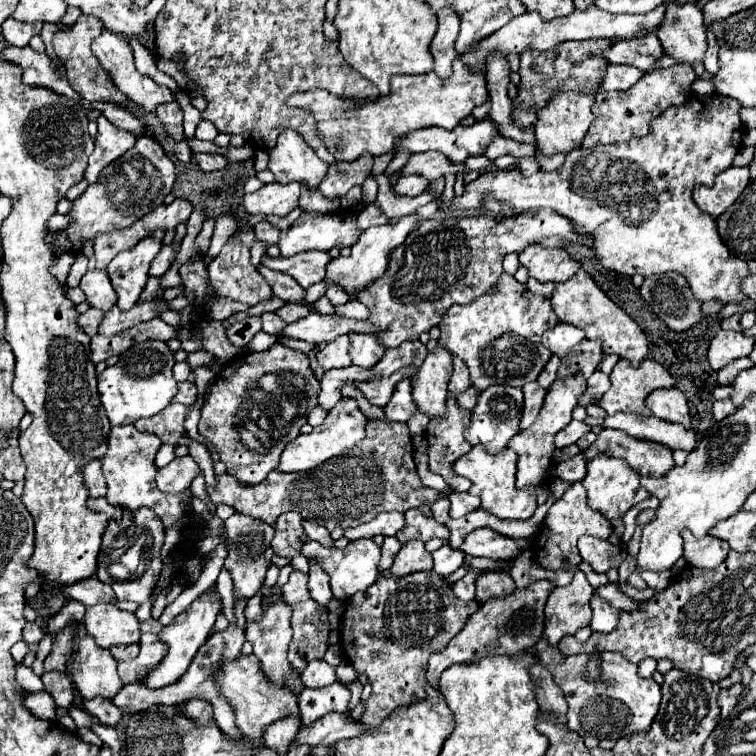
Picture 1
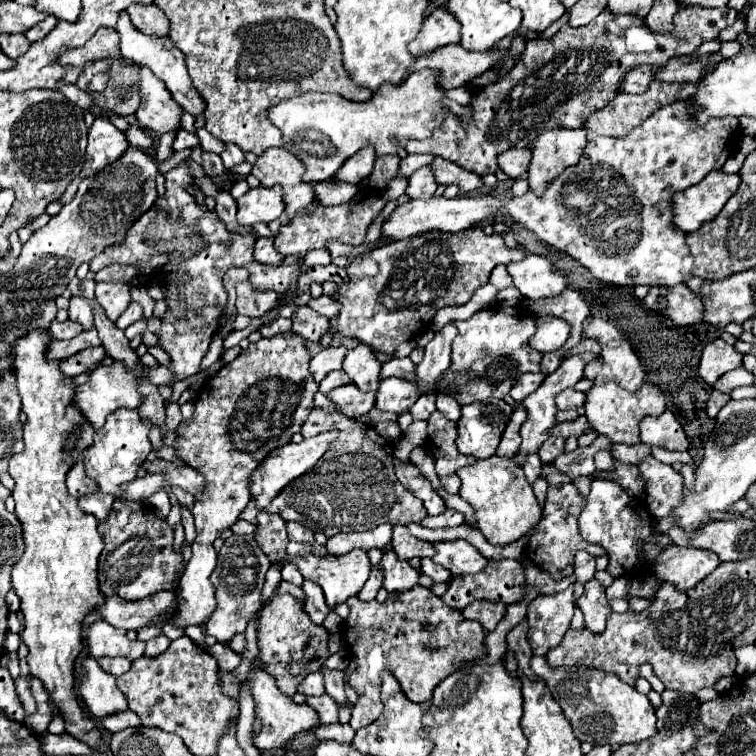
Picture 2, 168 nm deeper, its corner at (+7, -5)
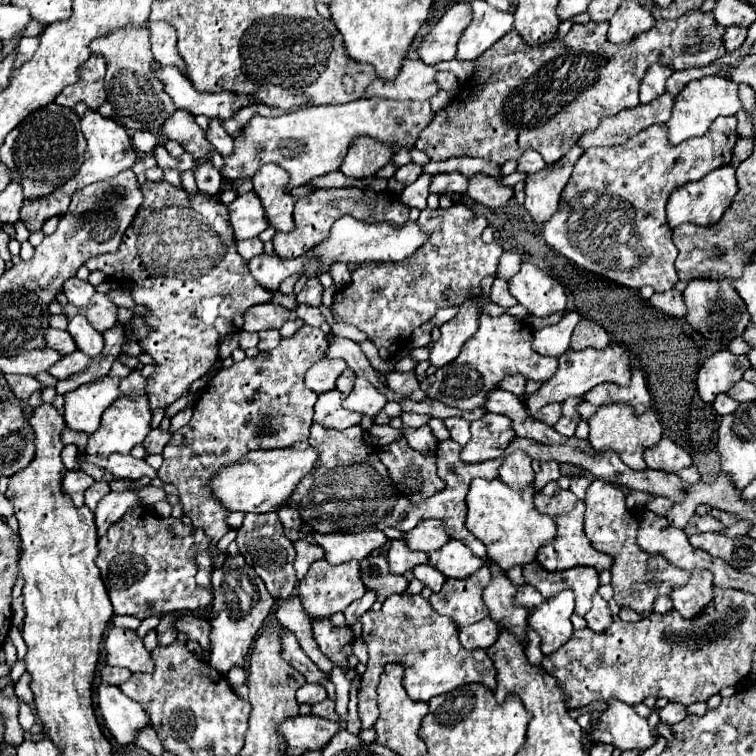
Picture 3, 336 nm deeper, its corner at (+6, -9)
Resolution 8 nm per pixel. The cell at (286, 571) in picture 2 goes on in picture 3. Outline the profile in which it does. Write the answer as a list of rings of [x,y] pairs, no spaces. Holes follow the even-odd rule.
[[[277,513],[245,515],[243,525],[237,529],[237,539],[235,541],[237,541],[239,553],[245,555],[245,561],[249,565],[253,565],[253,569],[257,571],[257,575],[265,581],[267,591],[275,599],[287,599],[293,593],[295,585],[297,585],[295,569],[293,569],[295,549],[293,549],[293,543],[285,537]]]

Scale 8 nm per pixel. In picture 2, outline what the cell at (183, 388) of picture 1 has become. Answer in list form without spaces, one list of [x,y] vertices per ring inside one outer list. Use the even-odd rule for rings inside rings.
[[[172,403],[166,407],[166,421],[164,421],[164,427],[168,427],[168,431],[174,431],[182,421],[182,413],[180,413],[180,405],[178,403]]]

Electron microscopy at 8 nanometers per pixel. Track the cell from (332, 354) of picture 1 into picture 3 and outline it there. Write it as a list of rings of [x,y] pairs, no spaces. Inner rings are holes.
[[[323,357],[319,363],[315,363],[307,375],[305,375],[305,385],[309,389],[313,389],[315,393],[325,393],[333,389],[333,383],[337,379],[337,375],[341,375],[341,371],[347,367],[347,363],[343,359],[327,359]]]

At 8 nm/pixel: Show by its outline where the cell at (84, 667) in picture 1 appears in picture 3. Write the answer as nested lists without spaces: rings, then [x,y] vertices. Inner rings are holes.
[[[101,683],[97,689],[97,705],[101,711],[101,717],[115,737],[119,745],[133,743],[133,731],[139,731],[141,727],[149,725],[149,717],[145,709],[129,699],[119,687]]]

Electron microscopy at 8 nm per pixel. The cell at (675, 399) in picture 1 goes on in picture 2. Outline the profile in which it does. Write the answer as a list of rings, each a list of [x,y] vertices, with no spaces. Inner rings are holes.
[[[668,409],[660,417],[642,419],[640,439],[650,447],[662,447],[668,451],[686,451],[690,447],[684,429]]]

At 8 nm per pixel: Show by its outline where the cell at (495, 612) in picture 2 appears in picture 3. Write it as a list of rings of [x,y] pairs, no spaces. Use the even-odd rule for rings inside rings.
[[[485,617],[473,625],[467,625],[459,631],[459,639],[461,639],[461,645],[465,649],[477,649],[477,647],[491,647],[499,637],[499,625]]]

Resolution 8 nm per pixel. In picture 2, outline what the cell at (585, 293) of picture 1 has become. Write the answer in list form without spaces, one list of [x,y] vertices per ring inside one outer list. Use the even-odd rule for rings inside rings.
[[[594,315],[594,321],[592,325],[586,329],[586,335],[594,337],[600,341],[602,345],[602,353],[600,353],[600,359],[592,361],[586,365],[584,369],[584,377],[586,379],[592,379],[594,385],[600,385],[600,383],[606,383],[606,379],[614,379],[620,387],[624,387],[626,391],[638,391],[644,383],[644,367],[640,363],[640,359],[636,357],[636,353],[632,351],[630,343],[626,341],[626,337],[606,319],[602,319],[600,315]]]

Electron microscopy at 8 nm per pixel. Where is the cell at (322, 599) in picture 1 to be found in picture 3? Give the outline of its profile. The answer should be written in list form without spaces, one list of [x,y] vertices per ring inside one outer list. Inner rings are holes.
[[[317,617],[313,619],[313,637],[319,645],[319,649],[335,663],[335,665],[341,665],[347,673],[349,679],[355,677],[355,671],[347,669],[347,657],[341,653],[343,645],[353,641],[355,635],[349,627],[335,627],[329,617]]]

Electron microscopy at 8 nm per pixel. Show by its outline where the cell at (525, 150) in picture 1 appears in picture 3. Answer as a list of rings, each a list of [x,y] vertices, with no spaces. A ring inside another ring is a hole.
[[[527,151],[527,153],[517,161],[517,171],[527,173],[527,175],[537,173],[537,171],[541,171],[543,167],[545,167],[545,161],[543,161],[541,155],[537,155],[535,151]]]

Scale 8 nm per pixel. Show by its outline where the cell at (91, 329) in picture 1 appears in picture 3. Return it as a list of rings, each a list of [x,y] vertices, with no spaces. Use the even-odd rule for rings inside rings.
[[[49,327],[49,329],[45,331],[45,341],[47,341],[49,347],[61,351],[63,355],[73,353],[73,351],[77,349],[75,343],[73,343],[73,337],[71,337],[67,331],[59,331],[59,329],[53,329],[53,327]]]

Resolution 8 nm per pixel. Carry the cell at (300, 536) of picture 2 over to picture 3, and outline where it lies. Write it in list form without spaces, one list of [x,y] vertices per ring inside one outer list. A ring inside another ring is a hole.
[[[283,505],[281,511],[277,511],[277,515],[279,515],[279,519],[281,519],[281,523],[283,523],[285,529],[295,529],[295,531],[299,531],[299,529],[303,527],[303,521],[301,521],[301,517],[297,515],[297,511],[293,511],[293,509],[287,507],[287,505]]]

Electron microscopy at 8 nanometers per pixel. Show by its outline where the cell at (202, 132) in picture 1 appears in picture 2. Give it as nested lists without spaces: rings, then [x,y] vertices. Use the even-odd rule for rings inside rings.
[[[180,129],[174,137],[174,143],[172,143],[172,149],[174,151],[182,151],[182,149],[190,149],[190,147],[196,147],[198,145],[198,137]]]

